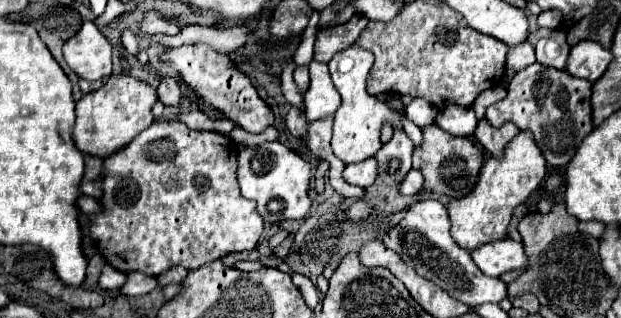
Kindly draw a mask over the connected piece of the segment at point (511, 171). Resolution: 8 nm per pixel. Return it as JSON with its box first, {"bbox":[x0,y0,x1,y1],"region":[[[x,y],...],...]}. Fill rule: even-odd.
{"bbox":[446,130,548,252],"region":[[[518,130],[518,134],[504,146],[498,158],[486,154],[474,188],[462,198],[452,198],[446,206],[452,224],[450,232],[454,242],[464,250],[474,252],[484,244],[506,240],[514,208],[526,202],[530,192],[542,184],[546,172],[548,172],[548,164],[540,148],[536,146],[530,130]]]}

